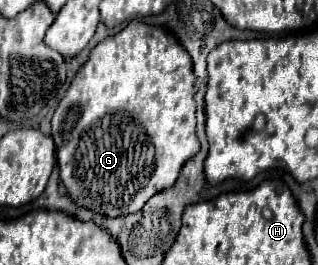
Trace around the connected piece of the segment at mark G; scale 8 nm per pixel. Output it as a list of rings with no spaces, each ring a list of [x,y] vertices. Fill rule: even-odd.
[[[133,20],[129,22],[121,32],[117,32],[115,36],[109,36],[105,40],[101,40],[89,60],[79,68],[77,76],[73,78],[67,94],[63,96],[63,100],[59,102],[55,114],[53,114],[53,130],[51,130],[51,136],[55,140],[55,146],[57,146],[57,162],[59,162],[59,170],[61,170],[61,182],[63,186],[67,188],[67,194],[69,198],[77,204],[77,206],[83,206],[87,210],[93,210],[93,212],[99,212],[107,218],[115,218],[115,216],[125,216],[125,214],[133,214],[133,212],[139,212],[145,202],[165,190],[165,188],[171,188],[179,176],[179,170],[181,166],[193,158],[199,150],[199,140],[197,140],[197,134],[195,134],[195,74],[193,74],[193,64],[191,64],[191,58],[189,54],[183,50],[183,46],[177,42],[177,38],[173,38],[171,32],[163,30],[163,28],[157,28],[157,26],[149,26],[145,22],[139,22],[139,20]]]

